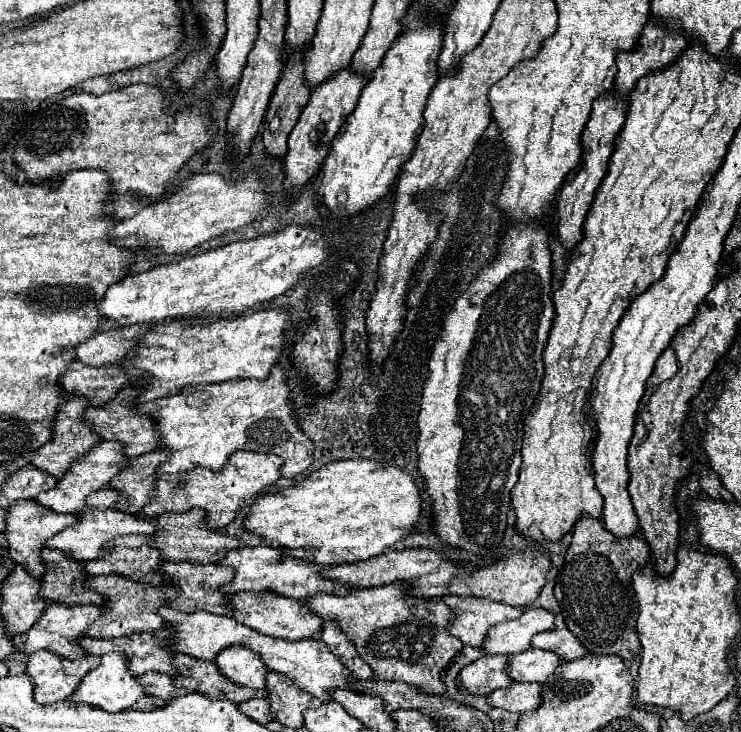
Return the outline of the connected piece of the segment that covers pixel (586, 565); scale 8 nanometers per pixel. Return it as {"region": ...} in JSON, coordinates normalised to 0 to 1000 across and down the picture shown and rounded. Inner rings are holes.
{"region":[[[785,704],[772,723],[772,739],[764,755],[764,769],[750,788],[748,813],[767,859],[802,895],[837,895],[853,903],[864,889],[858,843],[861,821],[853,807],[853,783],[877,764],[874,742],[864,728],[853,734],[829,734],[815,723],[812,712]]]}

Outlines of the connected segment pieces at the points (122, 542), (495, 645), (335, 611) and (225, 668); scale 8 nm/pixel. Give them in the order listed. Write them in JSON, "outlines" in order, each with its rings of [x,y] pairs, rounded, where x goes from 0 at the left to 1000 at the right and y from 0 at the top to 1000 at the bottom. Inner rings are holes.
{"outlines":[[[[170,734],[157,736],[148,745],[148,755],[143,761],[119,766],[116,783],[119,786],[159,783],[181,794],[192,794],[192,777],[213,777],[213,766],[219,766],[219,761],[213,761],[213,750],[202,750],[194,734],[189,734],[189,739],[178,734],[178,742],[173,742]]],[[[721,829],[710,832],[699,846],[694,848],[677,848],[667,859],[661,859],[661,870],[653,876],[653,887],[661,895],[669,892],[704,892],[713,887],[715,873],[723,865],[748,859],[748,837]]],[[[518,799],[502,805],[472,805],[467,816],[426,810],[413,821],[435,846],[459,848],[486,898],[505,914],[510,928],[543,930],[580,949],[602,949],[602,936],[594,933],[594,919],[605,911],[613,895],[623,889],[623,878],[607,867],[613,832],[596,821],[553,816],[543,799]]],[[[313,881],[310,887],[302,887],[291,898],[294,914],[313,928],[321,936],[332,936],[340,941],[354,941],[359,936],[359,908],[354,906],[354,898],[343,892],[340,887],[329,887],[329,881]]]]}

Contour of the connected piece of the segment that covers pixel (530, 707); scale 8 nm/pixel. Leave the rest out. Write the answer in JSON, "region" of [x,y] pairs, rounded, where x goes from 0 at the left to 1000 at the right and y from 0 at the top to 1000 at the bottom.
{"region":[[[691,933],[683,941],[667,941],[659,952],[664,966],[675,966],[694,974],[721,971],[731,960],[731,936],[726,933]]]}

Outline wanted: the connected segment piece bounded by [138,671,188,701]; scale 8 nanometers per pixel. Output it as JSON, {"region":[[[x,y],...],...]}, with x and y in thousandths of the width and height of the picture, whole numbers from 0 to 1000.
{"region":[[[202,917],[202,919],[189,922],[186,928],[189,928],[189,933],[197,939],[197,947],[200,947],[200,949],[216,952],[216,955],[221,955],[221,958],[254,947],[251,941],[240,941],[240,939],[232,933],[232,925],[229,925],[229,922],[221,922],[221,919],[208,919],[208,917]]]}

